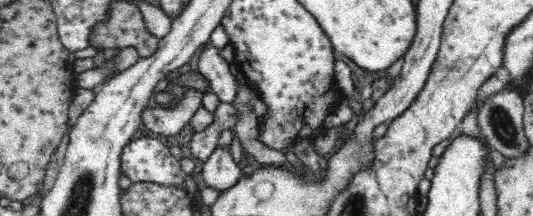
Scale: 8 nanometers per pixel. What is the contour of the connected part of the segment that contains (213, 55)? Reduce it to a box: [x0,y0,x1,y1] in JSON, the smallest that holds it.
[198,38,237,104]

